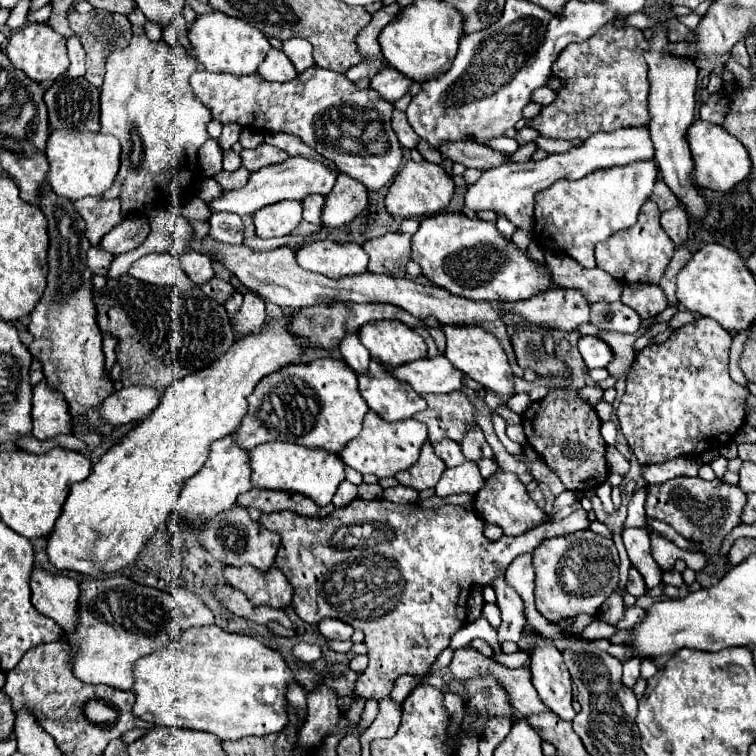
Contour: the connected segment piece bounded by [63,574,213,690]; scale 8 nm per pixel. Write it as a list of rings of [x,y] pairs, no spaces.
[[[115,574],[109,578],[97,580],[83,580],[79,582],[81,598],[79,598],[79,620],[73,632],[65,632],[65,640],[71,648],[71,672],[85,684],[107,684],[119,690],[131,690],[133,664],[171,642],[175,636],[181,634],[179,626],[205,626],[213,624],[213,612],[203,604],[203,600],[193,594],[191,590],[181,588],[181,592],[161,592],[149,586],[135,584],[133,580],[125,578],[123,574]]]

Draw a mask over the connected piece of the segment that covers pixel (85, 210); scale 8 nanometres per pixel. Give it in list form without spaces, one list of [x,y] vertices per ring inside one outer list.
[[[91,196],[77,200],[75,208],[87,224],[85,236],[89,238],[91,244],[99,244],[101,238],[123,220],[119,200],[105,200],[101,196]]]

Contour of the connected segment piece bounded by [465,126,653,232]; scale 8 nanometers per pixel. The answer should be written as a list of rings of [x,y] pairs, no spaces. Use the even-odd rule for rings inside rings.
[[[619,128],[609,134],[595,134],[589,136],[581,146],[571,148],[569,152],[563,154],[551,154],[539,162],[523,162],[523,164],[513,164],[507,162],[503,166],[485,170],[481,178],[467,188],[465,194],[465,204],[471,210],[495,210],[503,212],[517,228],[523,228],[531,232],[533,228],[533,198],[539,190],[549,188],[555,180],[569,178],[577,180],[581,176],[587,176],[589,172],[595,172],[599,168],[611,168],[611,166],[623,166],[631,164],[635,160],[649,160],[653,158],[653,142],[649,138],[649,128]]]

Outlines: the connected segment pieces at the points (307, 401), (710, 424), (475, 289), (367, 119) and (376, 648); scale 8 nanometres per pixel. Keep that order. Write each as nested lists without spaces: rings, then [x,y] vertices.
[[[321,358],[309,364],[285,366],[265,376],[247,398],[249,410],[235,432],[239,446],[253,450],[263,442],[291,442],[307,448],[323,448],[339,454],[361,432],[367,402],[359,396],[357,374],[343,360]]]
[[[695,318],[665,342],[649,344],[637,352],[617,418],[641,464],[661,464],[731,442],[743,424],[743,404],[749,396],[749,390],[729,376],[731,340],[731,332],[715,320]]]
[[[439,212],[421,220],[419,230],[413,234],[413,260],[419,262],[425,278],[435,286],[445,288],[455,296],[463,296],[477,302],[519,302],[549,290],[553,284],[549,268],[529,260],[527,252],[521,252],[511,240],[503,238],[495,222],[485,222],[479,218],[471,220],[461,212]]]
[[[311,66],[305,72],[297,74],[289,82],[267,82],[261,80],[259,74],[247,74],[247,76],[233,76],[233,74],[211,74],[207,70],[197,70],[191,76],[191,88],[193,94],[211,110],[213,118],[221,124],[237,122],[241,126],[251,126],[261,132],[273,130],[273,132],[287,132],[299,136],[305,144],[313,146],[323,158],[331,160],[339,172],[355,178],[361,182],[367,190],[379,190],[383,188],[401,166],[401,144],[391,128],[391,112],[393,104],[383,100],[379,92],[373,88],[359,90],[353,82],[349,82],[343,74],[331,72],[319,66]]]
[[[355,498],[325,518],[305,518],[285,510],[263,514],[259,522],[281,534],[281,550],[277,552],[275,564],[293,586],[293,604],[299,618],[307,624],[317,624],[323,618],[337,618],[363,630],[365,646],[369,650],[369,666],[357,678],[353,694],[375,700],[389,698],[399,676],[423,680],[429,674],[437,656],[449,646],[451,636],[465,624],[467,598],[473,584],[491,584],[499,572],[507,570],[515,556],[533,552],[541,540],[587,530],[591,524],[587,512],[577,508],[571,516],[559,522],[547,522],[521,536],[503,536],[501,540],[491,542],[483,534],[483,520],[479,520],[477,514],[467,512],[463,506],[443,506],[433,510],[419,504],[393,504],[385,498]]]

